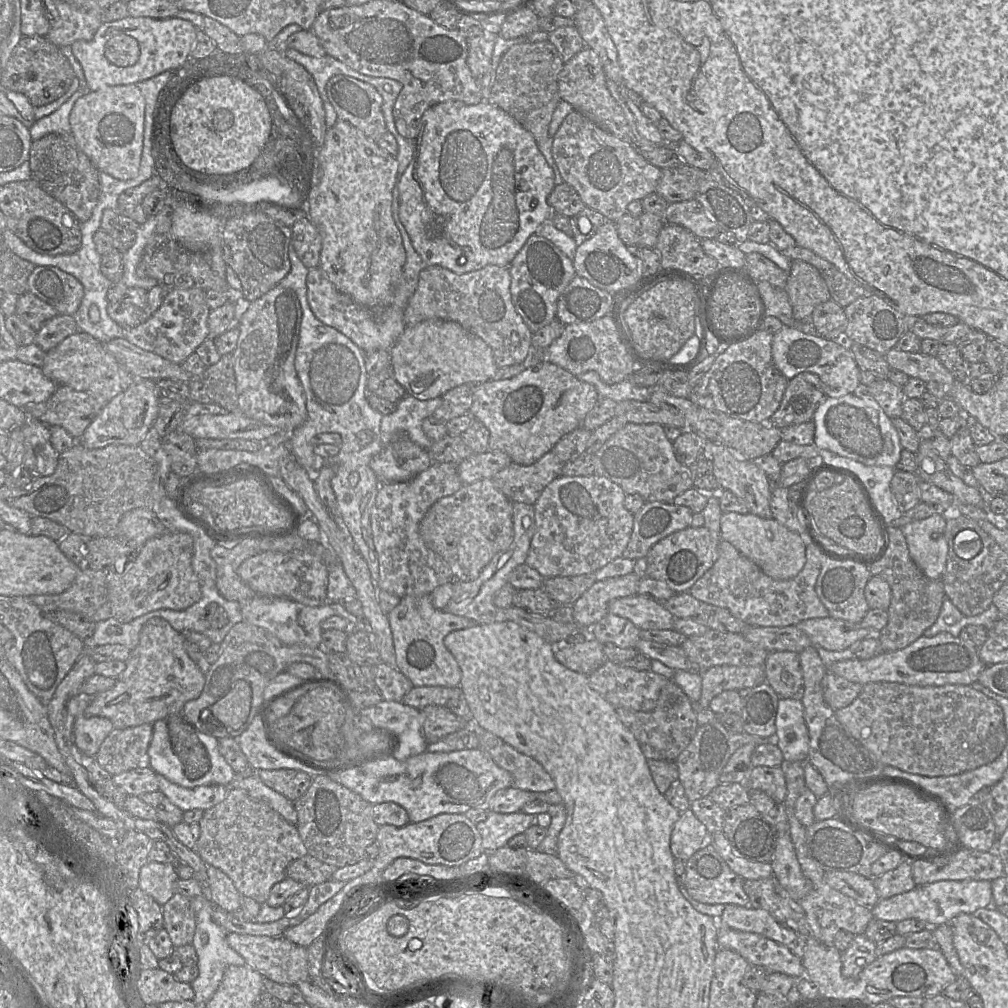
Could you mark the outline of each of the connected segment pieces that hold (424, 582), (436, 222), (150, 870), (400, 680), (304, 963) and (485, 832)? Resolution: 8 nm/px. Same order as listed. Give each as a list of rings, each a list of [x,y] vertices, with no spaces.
[[[433,462],[427,470],[408,481],[380,483],[370,511],[372,538],[379,563],[379,589],[400,598],[406,595],[420,597],[454,581],[449,565],[423,542],[419,523],[436,501],[453,495],[462,486],[457,464],[451,462]]]
[[[461,101],[439,103],[423,114],[420,130],[416,137],[415,150],[399,183],[399,218],[404,225],[415,251],[426,266],[438,265],[456,274],[480,270],[487,265],[508,267],[527,239],[536,233],[539,226],[553,214],[548,196],[555,187],[554,173],[540,152],[534,136],[522,127],[512,116],[487,101],[467,105]]]
[[[148,862],[140,870],[139,888],[158,904],[164,905],[174,895],[174,882],[178,879],[175,866],[170,863]]]
[[[384,662],[372,667],[374,668],[374,686],[383,700],[401,702],[414,687],[398,669],[393,669]]]
[[[228,933],[227,942],[244,958],[246,965],[276,983],[297,985],[298,982],[309,979],[307,948],[289,941],[284,936],[269,937]]]
[[[488,810],[487,819],[475,824],[482,837],[483,850],[493,852],[505,847],[512,837],[524,833],[534,824],[535,817],[524,812],[497,813]]]

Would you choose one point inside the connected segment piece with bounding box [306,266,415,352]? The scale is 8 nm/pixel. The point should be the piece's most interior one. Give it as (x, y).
(378, 327)

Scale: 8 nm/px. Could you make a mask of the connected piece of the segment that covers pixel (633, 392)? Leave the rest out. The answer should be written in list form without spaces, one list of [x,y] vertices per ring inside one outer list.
[[[587,371],[577,377],[581,381],[593,385],[596,388],[600,399],[608,398],[616,402],[624,400],[636,400],[640,402],[649,401],[650,389],[635,385],[629,378],[622,382],[608,385],[600,379],[598,373],[595,371]]]

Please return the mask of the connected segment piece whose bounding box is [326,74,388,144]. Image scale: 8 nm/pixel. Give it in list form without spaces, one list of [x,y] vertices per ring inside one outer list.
[[[338,74],[327,82],[326,93],[338,119],[350,123],[371,141],[377,144],[379,138],[388,131],[382,111],[383,99],[372,85],[350,76]]]

